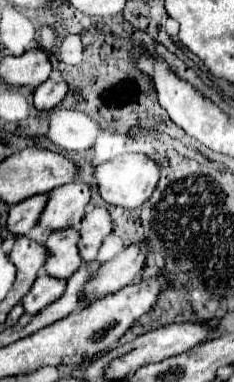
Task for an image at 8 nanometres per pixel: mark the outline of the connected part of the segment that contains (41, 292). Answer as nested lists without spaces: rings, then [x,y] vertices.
[[[40,274],[32,286],[32,290],[28,292],[28,296],[24,296],[22,304],[26,314],[34,316],[40,310],[44,310],[46,306],[50,306],[54,300],[58,300],[64,294],[66,288],[66,280],[58,280],[58,278],[48,278],[46,274]]]

